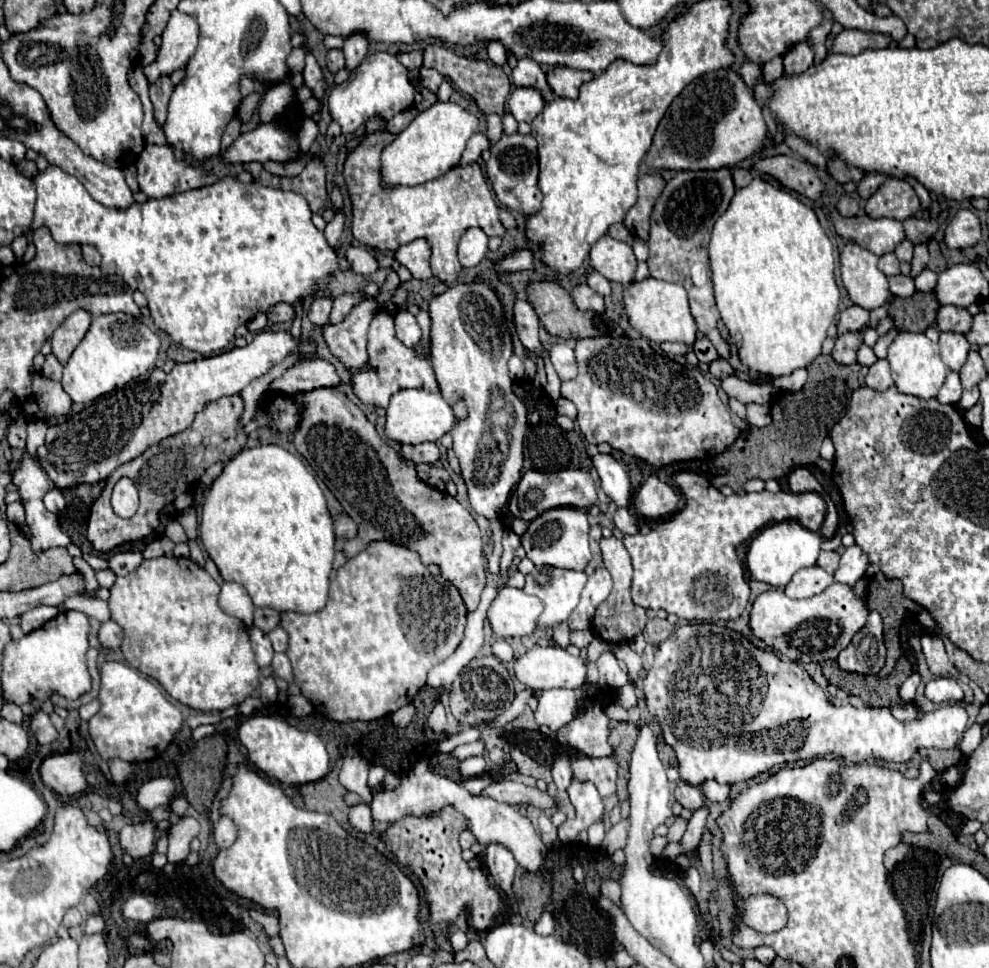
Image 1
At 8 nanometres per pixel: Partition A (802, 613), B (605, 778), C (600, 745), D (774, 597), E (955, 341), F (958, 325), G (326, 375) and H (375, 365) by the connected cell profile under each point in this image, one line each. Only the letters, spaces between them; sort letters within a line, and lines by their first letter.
A D
B
C
E
F
G
H

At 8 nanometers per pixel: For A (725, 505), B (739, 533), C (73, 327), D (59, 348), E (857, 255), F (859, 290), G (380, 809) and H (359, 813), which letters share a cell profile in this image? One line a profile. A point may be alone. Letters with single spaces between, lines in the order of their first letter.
A B
C D
E F
G
H

